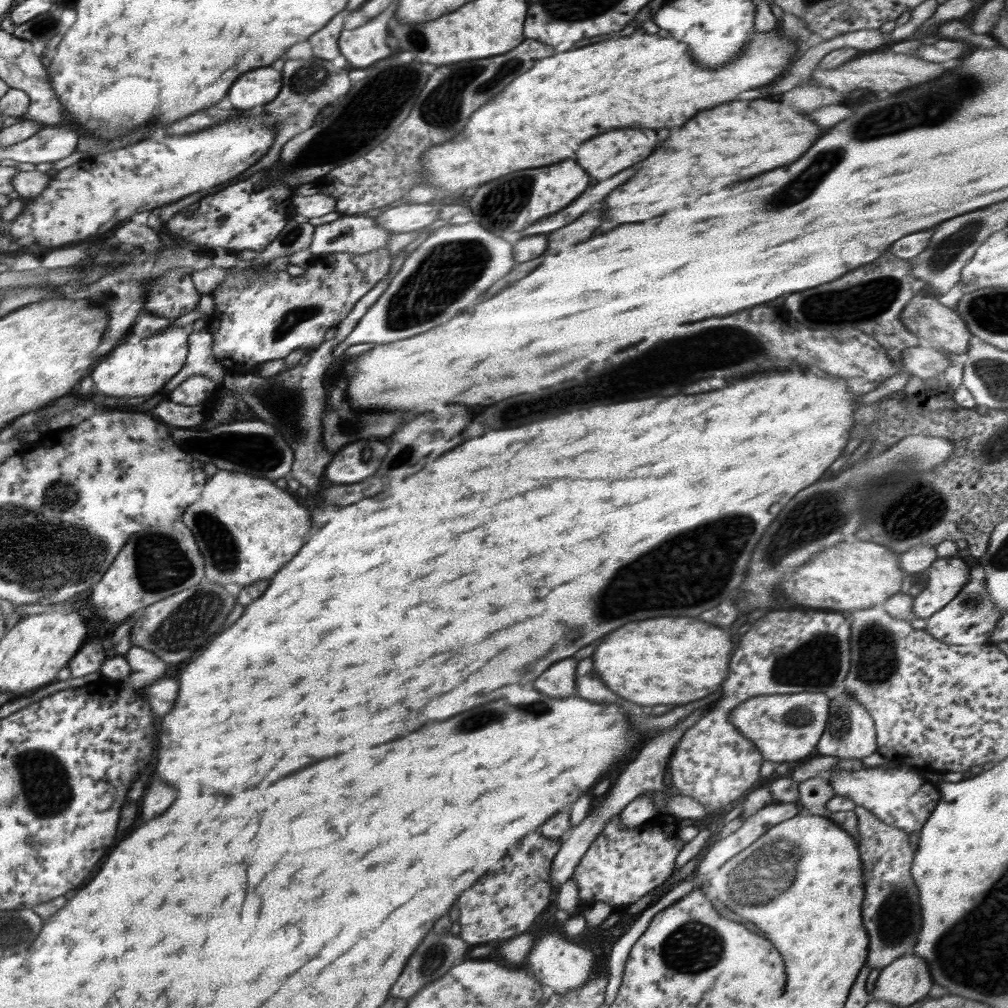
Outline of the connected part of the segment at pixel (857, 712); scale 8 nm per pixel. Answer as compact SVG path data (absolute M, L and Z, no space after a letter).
M847 692L840 693L830 700L829 717L825 726L824 733L818 741L817 748L821 756L837 756L840 759L863 759L877 752L876 731L874 719L871 714L860 706L856 700L850 698Z

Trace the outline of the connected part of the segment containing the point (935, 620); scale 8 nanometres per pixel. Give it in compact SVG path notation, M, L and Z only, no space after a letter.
M970 577L969 581L958 593L958 596L955 596L946 606L938 610L937 613L928 617L926 627L923 629L940 642L948 645L988 644L992 631L1005 613L998 608L998 605L991 601L991 596L987 594L986 581Z

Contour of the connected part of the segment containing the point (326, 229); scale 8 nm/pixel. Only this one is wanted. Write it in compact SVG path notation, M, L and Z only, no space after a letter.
M341 215L334 222L315 228L309 248L316 260L330 253L370 254L387 248L393 233L378 226L375 218Z

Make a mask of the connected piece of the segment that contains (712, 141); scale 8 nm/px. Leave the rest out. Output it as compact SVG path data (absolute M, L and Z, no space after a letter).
M738 100L702 110L648 156L646 164L644 160L636 164L636 174L630 182L610 192L610 198L604 200L604 218L628 224L660 216L684 206L690 198L718 192L730 184L798 160L822 132L808 116L796 112L786 102Z

